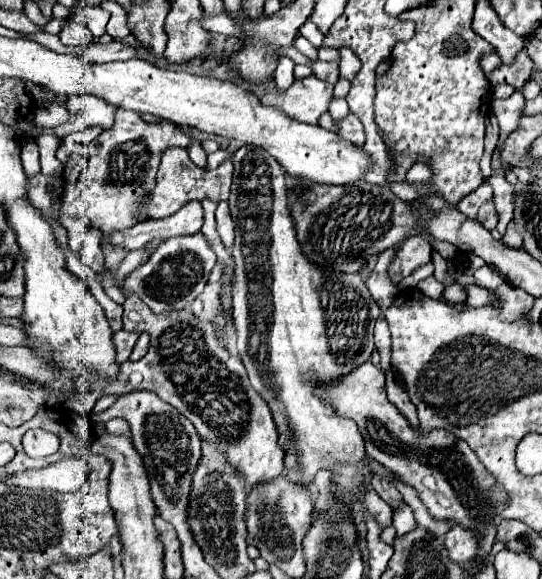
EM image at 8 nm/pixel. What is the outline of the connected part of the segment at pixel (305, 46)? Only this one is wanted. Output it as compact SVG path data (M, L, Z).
M298 36L294 41L294 47L312 61L318 60L318 50L306 38Z

